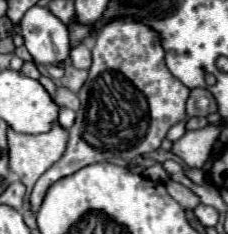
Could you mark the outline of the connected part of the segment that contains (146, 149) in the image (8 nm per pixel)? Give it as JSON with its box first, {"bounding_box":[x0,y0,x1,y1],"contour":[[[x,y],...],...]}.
{"bounding_box":[30,17,190,211],"contour":[[[116,17],[110,19],[108,23],[104,23],[96,35],[96,45],[92,49],[92,67],[90,67],[90,75],[84,83],[84,87],[80,89],[78,97],[80,97],[80,109],[76,113],[76,123],[70,129],[70,139],[68,139],[68,147],[62,155],[60,161],[56,161],[34,185],[32,195],[30,195],[30,203],[32,203],[32,211],[38,211],[48,187],[52,183],[56,183],[62,177],[68,177],[76,171],[80,171],[86,165],[92,163],[102,163],[102,161],[112,161],[112,159],[124,159],[124,161],[132,161],[138,159],[142,155],[148,155],[152,151],[156,151],[162,143],[162,139],[166,137],[168,129],[172,125],[176,125],[178,121],[186,119],[186,111],[184,105],[188,101],[190,89],[180,83],[166,67],[164,61],[164,49],[162,49],[162,41],[160,35],[148,27],[142,21],[136,21],[132,17]]]}

